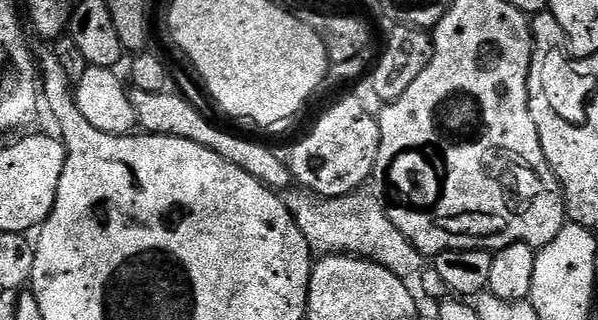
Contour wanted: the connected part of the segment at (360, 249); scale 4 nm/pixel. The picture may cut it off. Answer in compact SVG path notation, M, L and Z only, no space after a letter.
M290 188L285 191L284 201L315 255L353 254L356 258L369 258L403 280L410 280L414 273L417 275L423 269L423 254L403 236L396 224L392 224L386 214L386 206L379 199L378 203L369 198L366 192L316 200L315 195L309 192Z

